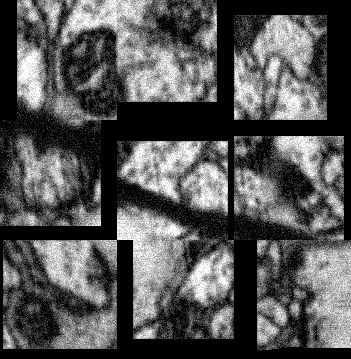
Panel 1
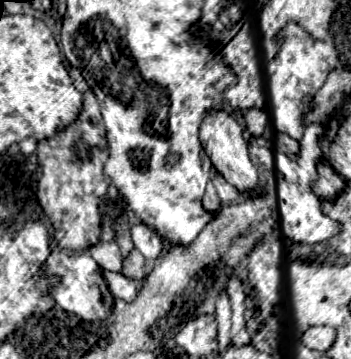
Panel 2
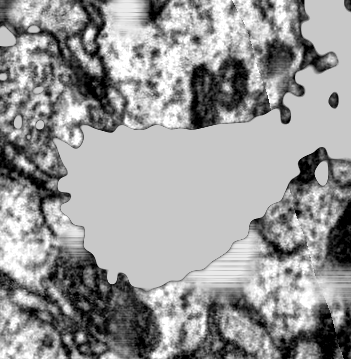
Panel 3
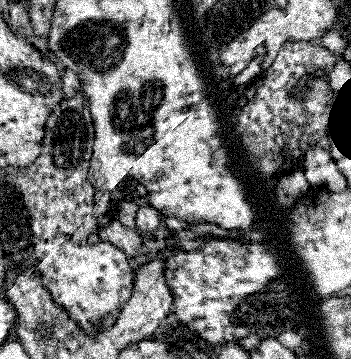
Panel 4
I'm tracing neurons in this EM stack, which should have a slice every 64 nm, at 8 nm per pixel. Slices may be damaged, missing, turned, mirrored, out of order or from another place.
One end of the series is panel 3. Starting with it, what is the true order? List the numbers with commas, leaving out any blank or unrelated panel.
3, 4, 1, 2

